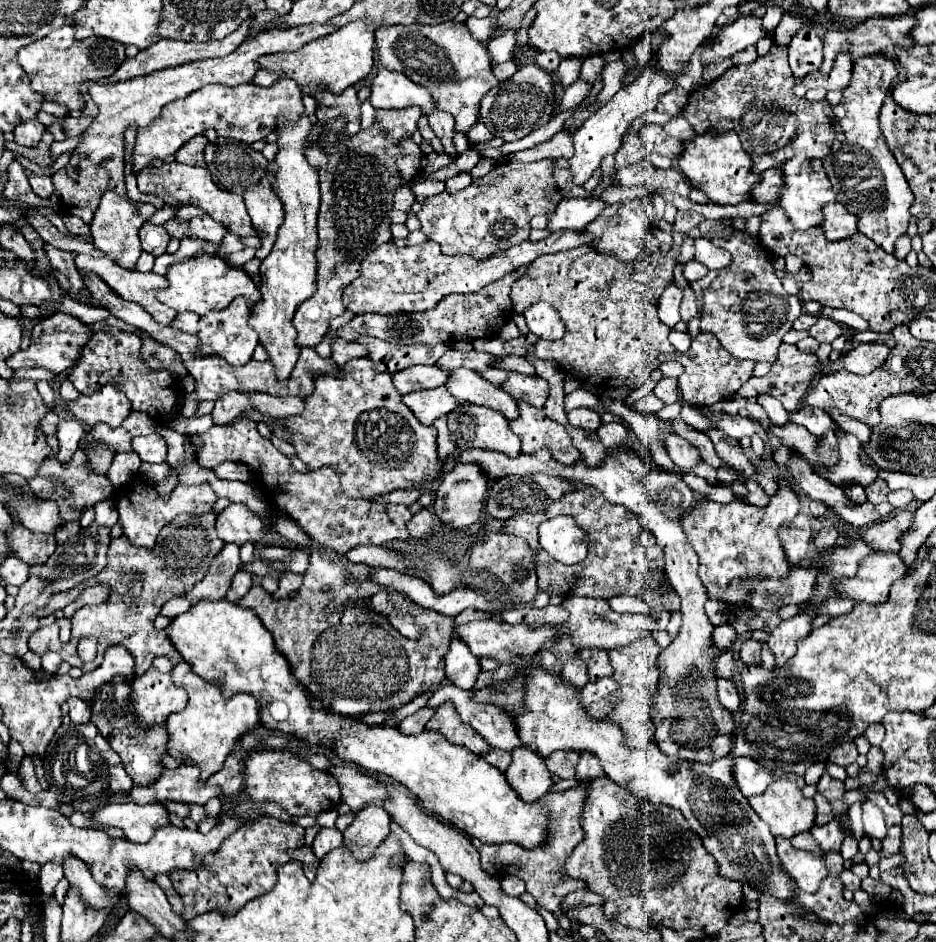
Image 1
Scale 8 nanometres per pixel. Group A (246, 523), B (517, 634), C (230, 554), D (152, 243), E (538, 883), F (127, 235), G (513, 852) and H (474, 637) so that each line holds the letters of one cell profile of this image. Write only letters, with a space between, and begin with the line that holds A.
A
B H
C
D
E G
F

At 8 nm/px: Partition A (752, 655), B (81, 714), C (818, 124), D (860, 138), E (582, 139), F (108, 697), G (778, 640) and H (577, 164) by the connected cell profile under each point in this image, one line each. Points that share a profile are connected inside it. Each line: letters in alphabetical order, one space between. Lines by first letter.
A
B
C
D
E H
F
G

